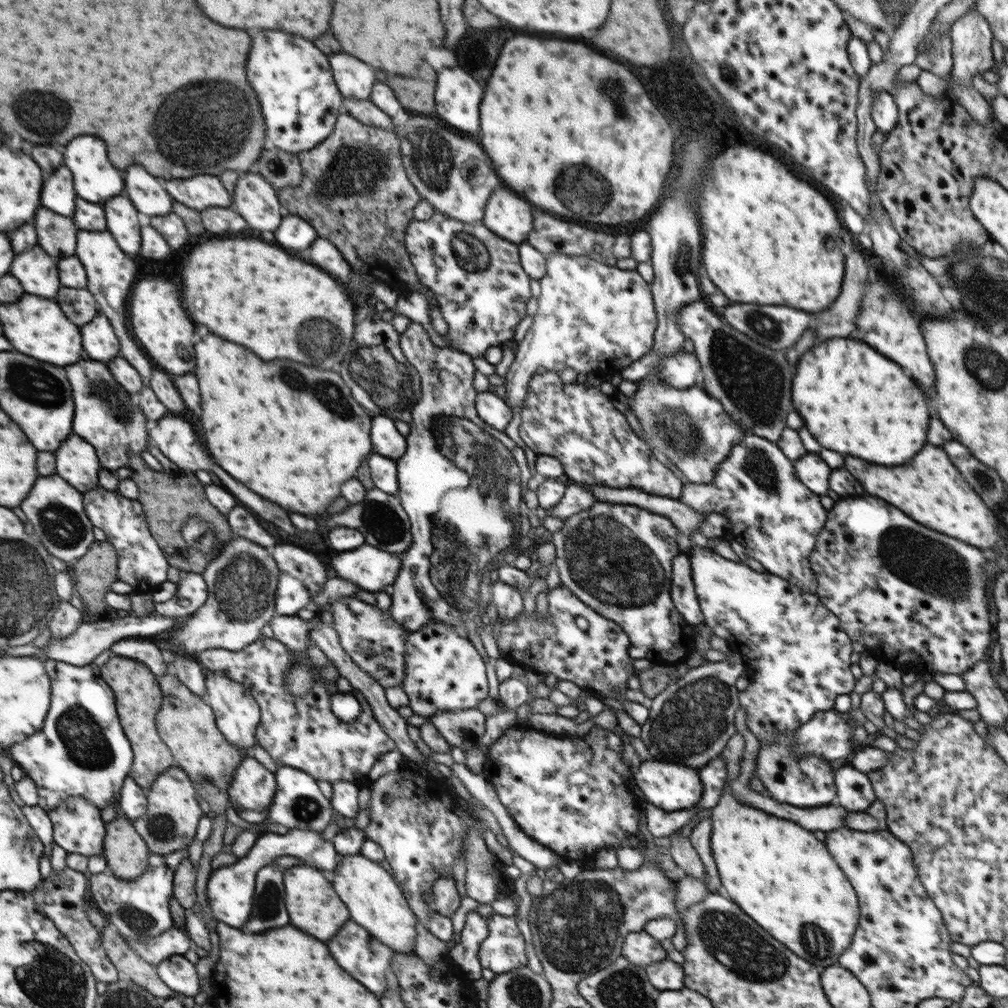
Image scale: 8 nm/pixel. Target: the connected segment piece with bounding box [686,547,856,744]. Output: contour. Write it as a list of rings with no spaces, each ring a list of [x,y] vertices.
[[[692,547],[686,555],[690,558],[695,592],[702,614],[704,614],[703,624],[708,626],[708,628],[711,628],[714,635],[726,640],[728,640],[728,638],[732,638],[732,640],[734,640],[734,638],[738,638],[738,640],[740,640],[740,638],[744,638],[744,640],[748,638],[748,652],[750,652],[748,658],[754,660],[754,658],[756,658],[756,652],[758,652],[758,660],[760,660],[758,666],[762,664],[762,668],[758,668],[758,670],[745,670],[750,676],[750,682],[745,690],[738,693],[738,698],[741,706],[744,706],[744,710],[746,710],[747,727],[752,733],[754,733],[754,735],[756,735],[756,738],[758,738],[760,743],[765,742],[765,744],[771,744],[778,733],[784,733],[784,729],[796,730],[798,727],[812,719],[814,713],[834,709],[836,697],[838,697],[838,695],[850,694],[850,692],[852,692],[854,686],[856,686],[856,679],[850,671],[850,665],[852,664],[850,656],[853,652],[852,639],[850,639],[848,633],[842,629],[840,619],[824,606],[824,603],[822,603],[816,594],[804,592],[802,588],[793,586],[790,582],[784,580],[784,578],[780,578],[770,572],[758,572],[754,570],[752,566],[748,566],[747,562],[734,562],[728,560],[721,555],[718,555],[718,553],[713,550]]]

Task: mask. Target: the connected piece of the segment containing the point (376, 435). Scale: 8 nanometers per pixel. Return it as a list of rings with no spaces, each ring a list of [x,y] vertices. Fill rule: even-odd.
[[[376,415],[371,420],[372,453],[397,460],[407,449],[407,440],[394,425],[395,420],[386,415]]]

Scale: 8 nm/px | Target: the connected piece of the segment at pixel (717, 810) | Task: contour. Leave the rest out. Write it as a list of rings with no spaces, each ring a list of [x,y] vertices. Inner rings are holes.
[[[736,732],[720,753],[726,764],[727,778],[720,800],[711,809],[710,816],[713,823],[710,848],[720,882],[726,888],[728,896],[786,948],[796,952],[800,958],[806,958],[806,962],[814,962],[814,966],[822,970],[827,966],[836,965],[839,962],[838,956],[852,943],[854,931],[860,922],[858,894],[853,890],[840,866],[828,854],[826,846],[820,840],[816,840],[812,832],[800,828],[790,820],[782,820],[752,806],[741,804],[734,797],[731,783],[741,774],[741,760],[745,748],[745,738]]]

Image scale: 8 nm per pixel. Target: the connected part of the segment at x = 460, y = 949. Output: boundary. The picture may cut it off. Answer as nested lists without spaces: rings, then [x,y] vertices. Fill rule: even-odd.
[[[473,909],[466,915],[466,922],[461,935],[459,935],[457,948],[449,950],[448,956],[472,980],[482,977],[483,966],[478,958],[478,949],[480,949],[480,943],[486,939],[488,933],[486,917]]]

